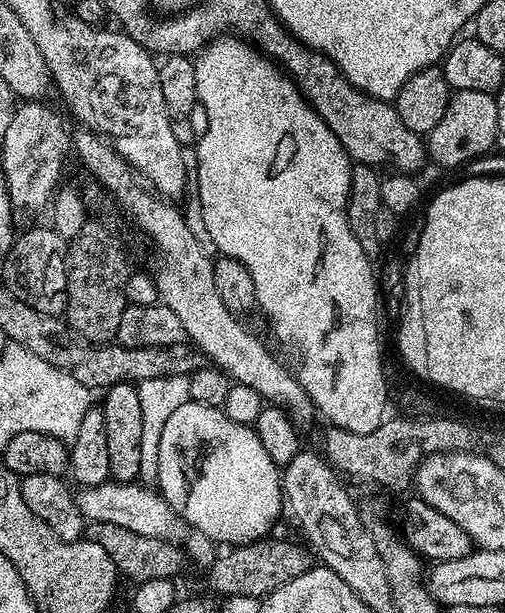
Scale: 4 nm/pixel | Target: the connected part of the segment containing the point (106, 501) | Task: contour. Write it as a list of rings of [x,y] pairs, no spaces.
[[[109,480],[81,489],[75,497],[89,523],[118,524],[122,528],[130,528],[130,532],[138,532],[138,536],[154,536],[174,543],[179,543],[186,531],[184,519],[178,512],[174,512],[174,508],[170,508],[164,495],[144,484]]]

